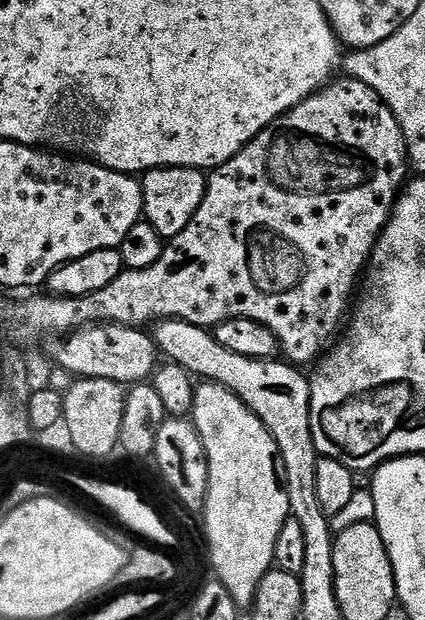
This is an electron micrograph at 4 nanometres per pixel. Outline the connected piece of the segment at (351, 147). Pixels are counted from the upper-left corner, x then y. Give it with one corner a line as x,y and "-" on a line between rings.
350,78
342,79
336,79
330,86
320,88
315,95
298,104
296,108
292,108
278,122
264,130
257,138
250,140
227,164
222,164
219,168
214,169
207,181
205,202
201,202
191,224
185,226
185,230
181,230
181,234
174,236
164,247
163,257
153,266
149,266
145,270
125,270
112,284
105,286
105,290
92,296
68,296
66,298
50,294
39,296
36,300
28,302
27,309
23,312
24,322
29,327
35,328
35,332
39,336
66,338
72,332
78,332
80,328
100,322
120,324
130,328
143,328
154,325
160,320
184,320
211,330
216,324
223,324
226,320
252,320
253,322
261,322
279,339
282,355
292,365
304,366
303,364
311,363
314,365
332,347
333,341
340,335
341,325
352,307
357,285
368,267
371,253
375,251
375,244
391,220
391,213
395,210
395,202
399,199
409,180
409,175
407,176
407,172
409,173
407,143
393,110
389,110
389,106
380,98
377,90
365,86
365,82

